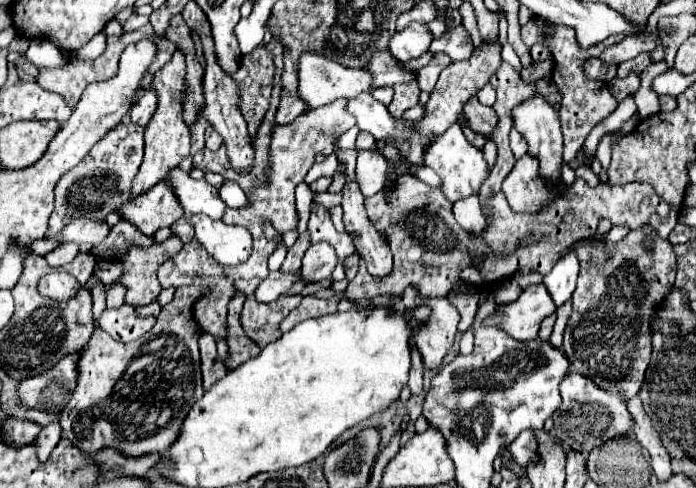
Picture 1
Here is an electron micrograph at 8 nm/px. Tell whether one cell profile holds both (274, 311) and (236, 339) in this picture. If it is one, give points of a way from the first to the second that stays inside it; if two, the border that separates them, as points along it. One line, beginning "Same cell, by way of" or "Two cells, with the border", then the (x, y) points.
Two cells, with the border (246, 297), (240, 322), (248, 338), (261, 349)

